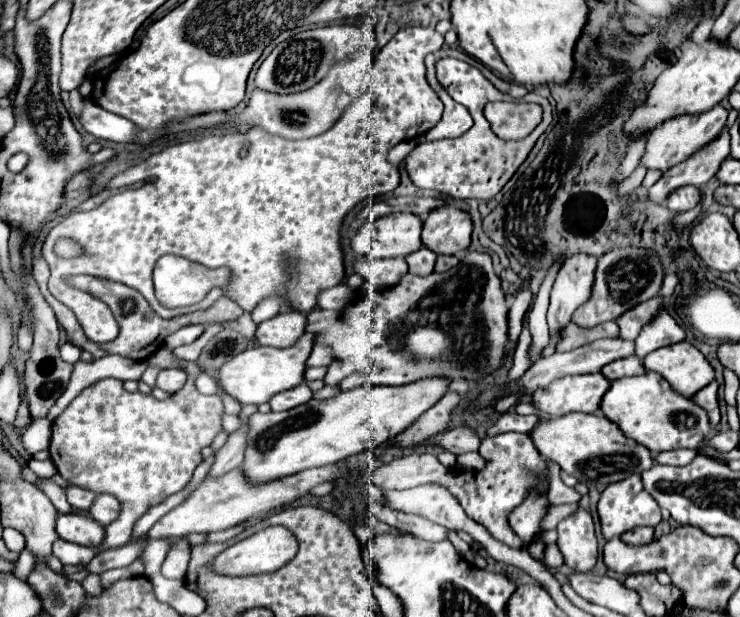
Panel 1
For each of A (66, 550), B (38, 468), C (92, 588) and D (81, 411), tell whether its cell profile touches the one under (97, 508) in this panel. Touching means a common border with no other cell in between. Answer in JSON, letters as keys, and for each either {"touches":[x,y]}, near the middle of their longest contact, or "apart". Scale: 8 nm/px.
{"A":"apart","B":"apart","C":"apart","D":{"touches":[120,505]}}

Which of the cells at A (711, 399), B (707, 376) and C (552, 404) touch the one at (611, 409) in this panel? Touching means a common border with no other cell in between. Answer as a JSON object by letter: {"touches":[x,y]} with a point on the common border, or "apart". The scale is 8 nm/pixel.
{"A":{"touches":[704,411]},"B":{"touches":[669,383]},"C":{"touches":[603,396]}}

